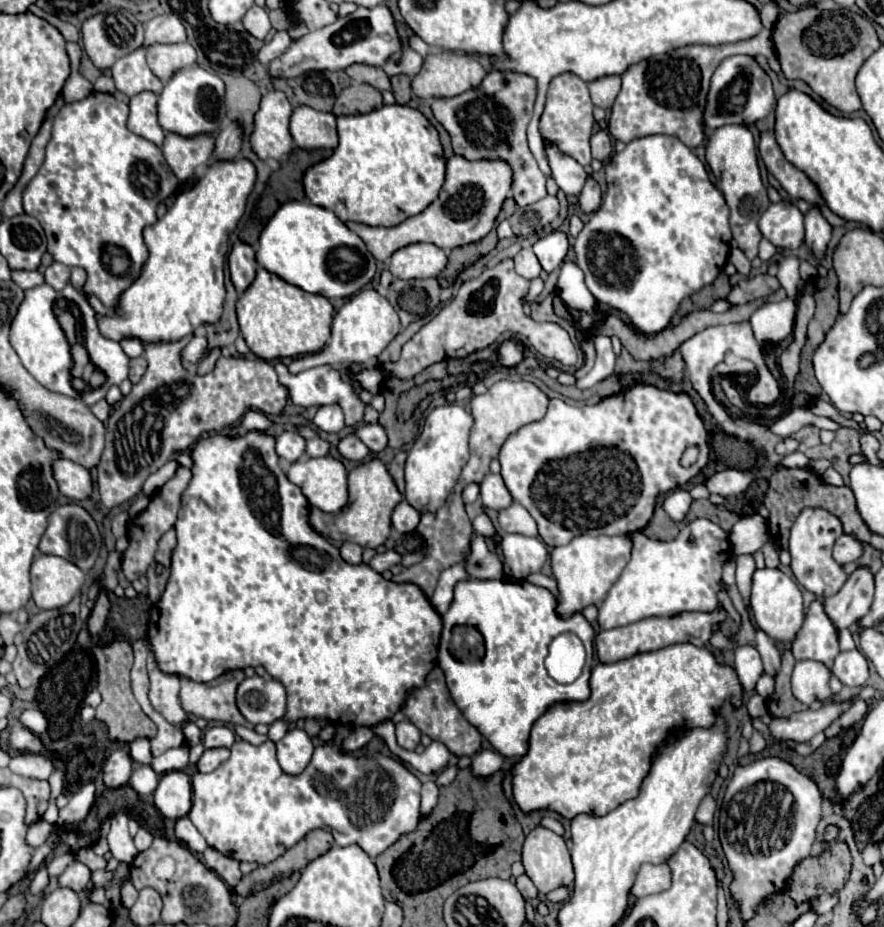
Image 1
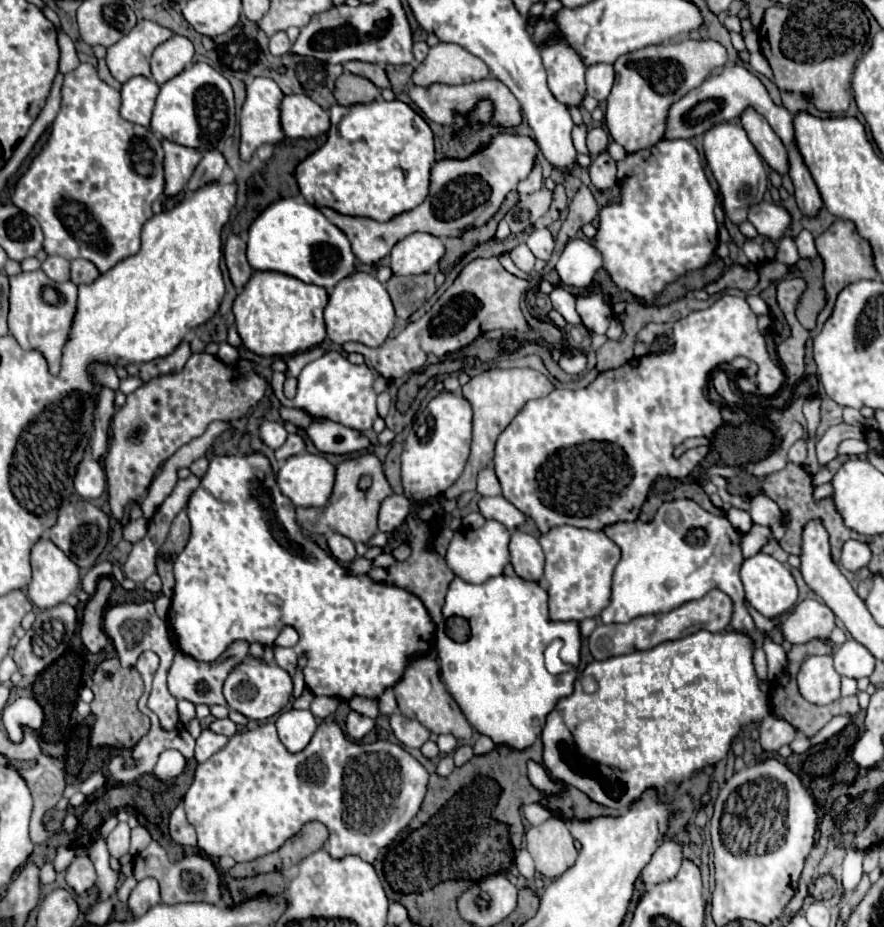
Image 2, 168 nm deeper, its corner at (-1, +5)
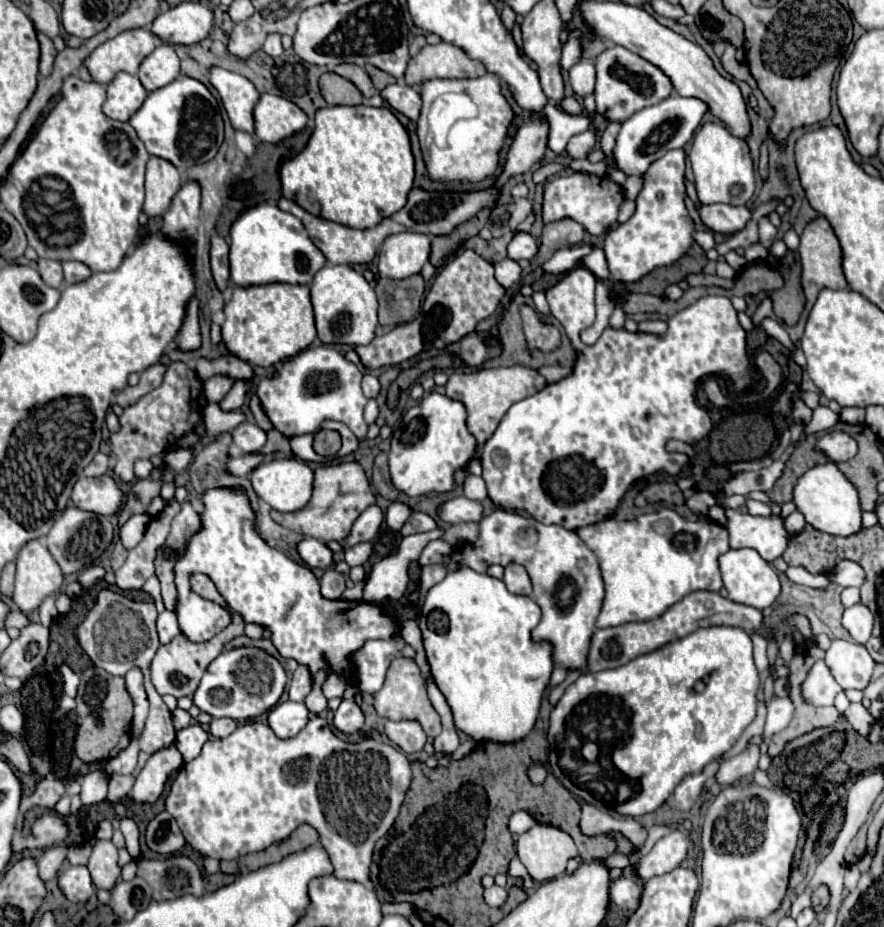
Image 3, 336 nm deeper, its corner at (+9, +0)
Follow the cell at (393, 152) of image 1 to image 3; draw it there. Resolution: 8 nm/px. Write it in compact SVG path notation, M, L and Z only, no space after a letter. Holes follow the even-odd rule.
M365 103L355 107L319 109L315 115L315 129L307 147L297 157L285 161L281 167L281 185L287 199L293 199L311 215L355 229L375 227L385 217L401 211L413 187L413 177L415 159L411 153L411 139L407 129L387 107L371 107Z

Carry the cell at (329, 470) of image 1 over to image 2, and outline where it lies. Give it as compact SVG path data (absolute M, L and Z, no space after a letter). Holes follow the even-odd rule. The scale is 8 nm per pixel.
M301 452L285 460L277 472L277 484L281 492L295 506L327 504L335 482L335 466L323 456Z

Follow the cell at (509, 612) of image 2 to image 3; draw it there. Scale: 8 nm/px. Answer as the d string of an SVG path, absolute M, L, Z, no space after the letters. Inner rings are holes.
M463 567L459 571L449 571L441 583L429 589L421 607L422 618L426 619L425 614L435 609L447 613L451 621L447 633L441 635L432 632L426 622L418 624L425 641L431 673L439 691L445 695L453 711L455 727L475 741L515 743L525 739L535 727L541 709L541 699L549 687L551 671L555 667L551 643L531 639L531 629L541 620L540 607L529 597L509 593L501 579Z

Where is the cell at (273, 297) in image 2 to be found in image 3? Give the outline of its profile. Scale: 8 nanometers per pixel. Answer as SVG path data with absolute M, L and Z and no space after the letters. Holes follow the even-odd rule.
M289 283L235 287L233 299L225 305L225 323L221 325L221 331L223 343L235 357L251 365L275 367L307 349L317 337L309 287Z

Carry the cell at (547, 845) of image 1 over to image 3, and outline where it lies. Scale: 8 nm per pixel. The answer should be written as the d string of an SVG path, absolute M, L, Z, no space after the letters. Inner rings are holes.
M541 823L519 835L515 849L527 873L539 883L563 875L567 861L577 857L577 847L565 831Z

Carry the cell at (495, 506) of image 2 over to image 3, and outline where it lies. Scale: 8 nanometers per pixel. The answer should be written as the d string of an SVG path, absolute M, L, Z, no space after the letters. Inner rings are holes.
M455 497L439 509L439 515L447 523L479 523L483 517L483 505L467 497Z

